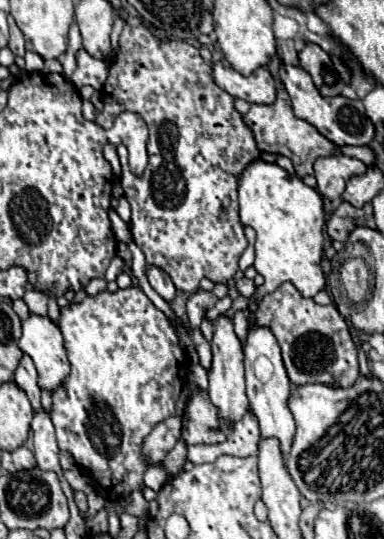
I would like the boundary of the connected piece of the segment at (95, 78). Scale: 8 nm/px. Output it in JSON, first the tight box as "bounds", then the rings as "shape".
{"bounds":[73,49,109,89],"shape":[[[79,49],[75,53],[75,59],[77,59],[77,69],[73,73],[73,85],[77,89],[81,89],[83,85],[91,85],[93,89],[101,89],[107,79],[107,71],[109,71],[107,61],[91,57],[85,49]]]}

